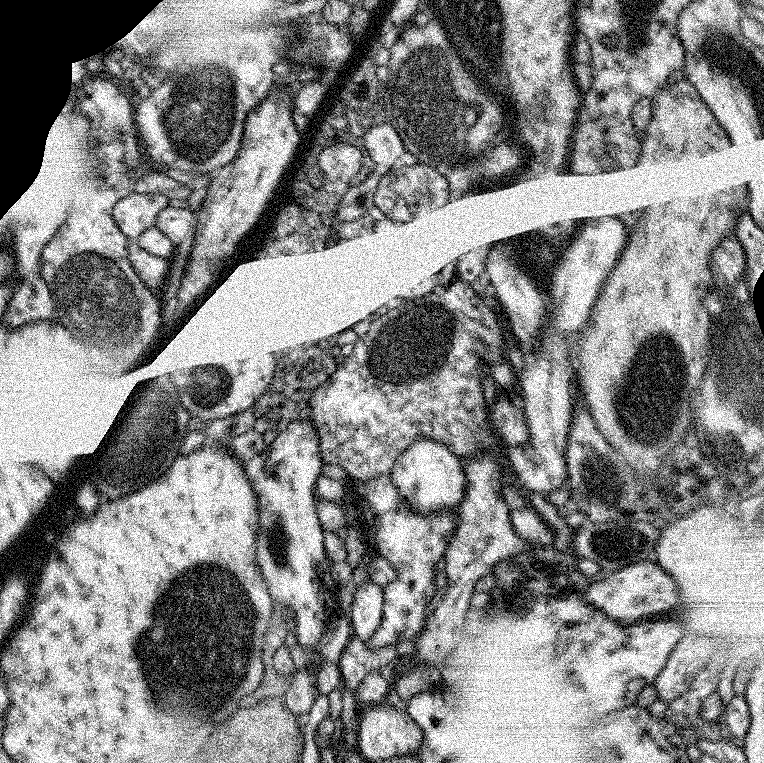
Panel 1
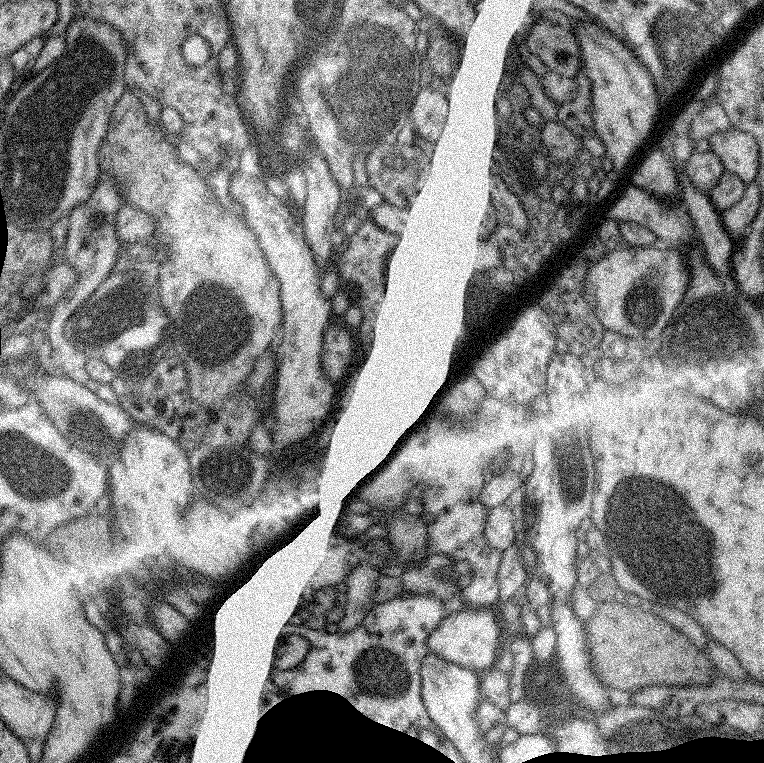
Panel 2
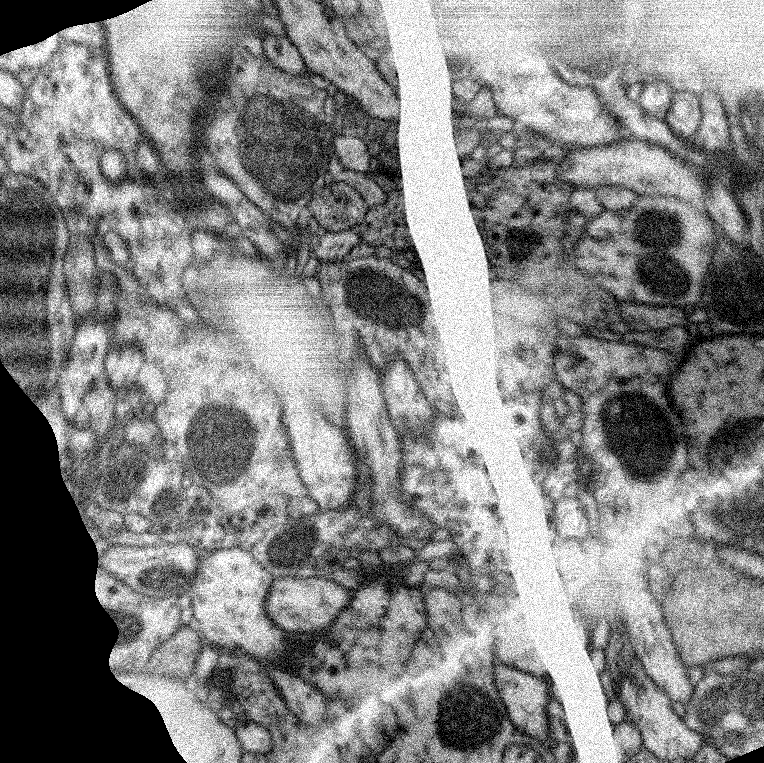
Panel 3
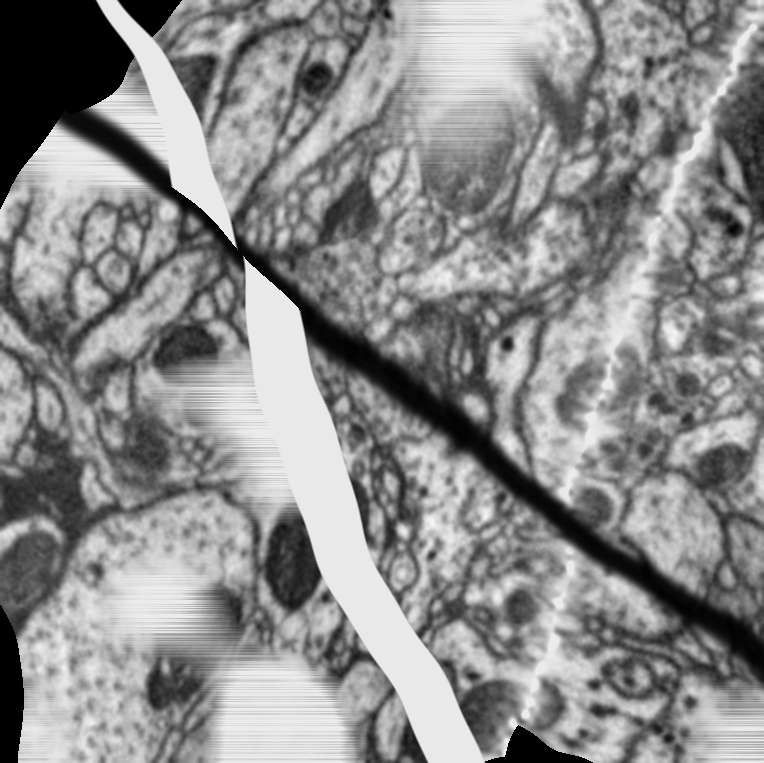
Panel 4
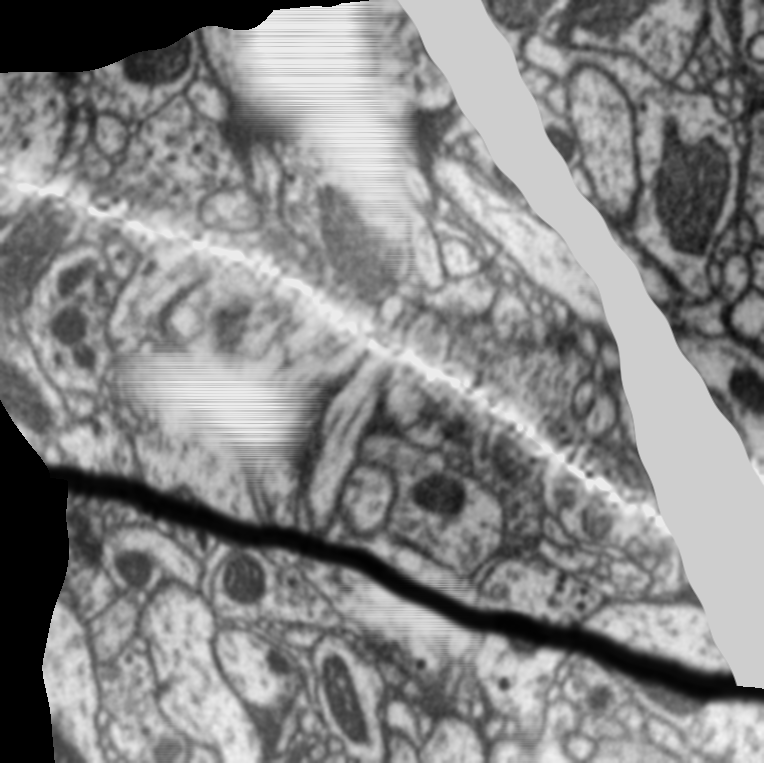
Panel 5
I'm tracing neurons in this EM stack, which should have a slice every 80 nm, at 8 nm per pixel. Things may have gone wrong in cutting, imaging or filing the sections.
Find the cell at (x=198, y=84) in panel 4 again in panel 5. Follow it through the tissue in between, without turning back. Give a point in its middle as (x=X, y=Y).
(x=689, y=167)

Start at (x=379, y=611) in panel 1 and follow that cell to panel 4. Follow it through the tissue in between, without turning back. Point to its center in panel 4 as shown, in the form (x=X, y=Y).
(x=403, y=573)

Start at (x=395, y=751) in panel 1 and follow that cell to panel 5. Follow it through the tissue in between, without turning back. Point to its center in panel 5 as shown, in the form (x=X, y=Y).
(x=453, y=754)

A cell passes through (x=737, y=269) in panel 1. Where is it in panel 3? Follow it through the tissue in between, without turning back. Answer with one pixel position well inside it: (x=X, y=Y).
(x=122, y=369)

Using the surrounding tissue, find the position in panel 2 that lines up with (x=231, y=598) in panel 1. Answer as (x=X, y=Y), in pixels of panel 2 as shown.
(x=617, y=505)

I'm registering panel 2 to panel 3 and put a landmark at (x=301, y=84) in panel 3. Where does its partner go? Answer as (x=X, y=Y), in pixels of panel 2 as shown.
(x=402, y=17)

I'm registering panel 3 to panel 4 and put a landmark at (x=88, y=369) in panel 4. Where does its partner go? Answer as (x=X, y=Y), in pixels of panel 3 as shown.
(x=753, y=191)

